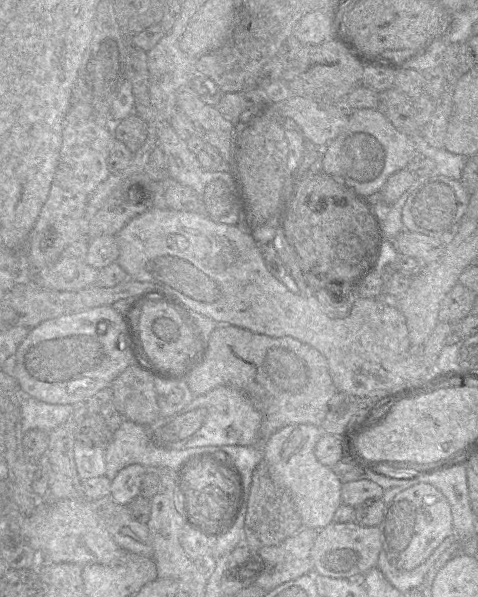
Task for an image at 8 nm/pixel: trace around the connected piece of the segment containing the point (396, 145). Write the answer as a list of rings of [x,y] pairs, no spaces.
[[[342,100],[341,103],[335,103],[334,105],[339,105],[342,111],[344,111],[344,113],[347,116],[347,124],[343,129],[343,131],[334,140],[332,140],[329,144],[327,144],[326,147],[323,148],[322,172],[330,179],[339,181],[341,185],[343,185],[356,197],[369,199],[369,196],[374,195],[381,190],[383,185],[386,183],[387,179],[392,174],[404,169],[408,165],[410,160],[412,160],[419,153],[416,151],[411,139],[407,137],[405,134],[402,134],[399,131],[397,131],[395,127],[391,124],[391,122],[383,114],[381,114],[377,109],[353,110],[349,108],[349,106],[345,103],[344,100]]]

